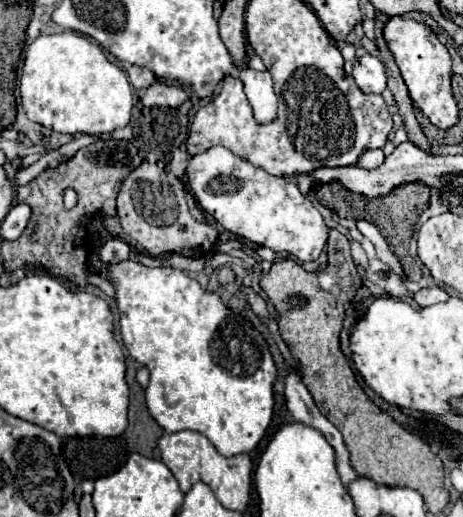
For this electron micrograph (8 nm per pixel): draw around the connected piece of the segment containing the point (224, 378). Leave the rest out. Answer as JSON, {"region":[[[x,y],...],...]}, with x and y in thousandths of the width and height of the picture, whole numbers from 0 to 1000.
{"region":[[[272,503],[216,526],[251,557],[259,600],[259,646],[285,692],[324,716],[315,781],[328,809],[359,836],[423,832],[441,839],[479,882],[540,878],[575,839],[592,801],[596,704],[570,654],[523,615],[501,607],[467,569],[449,569],[432,549],[380,518],[315,518]]]}

